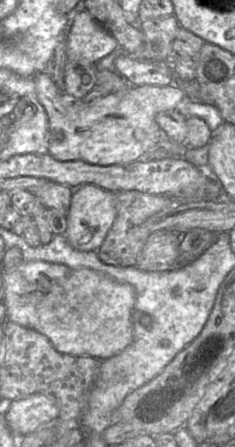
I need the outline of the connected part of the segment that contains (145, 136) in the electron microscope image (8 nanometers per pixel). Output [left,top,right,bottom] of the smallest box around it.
[33,72,185,166]

